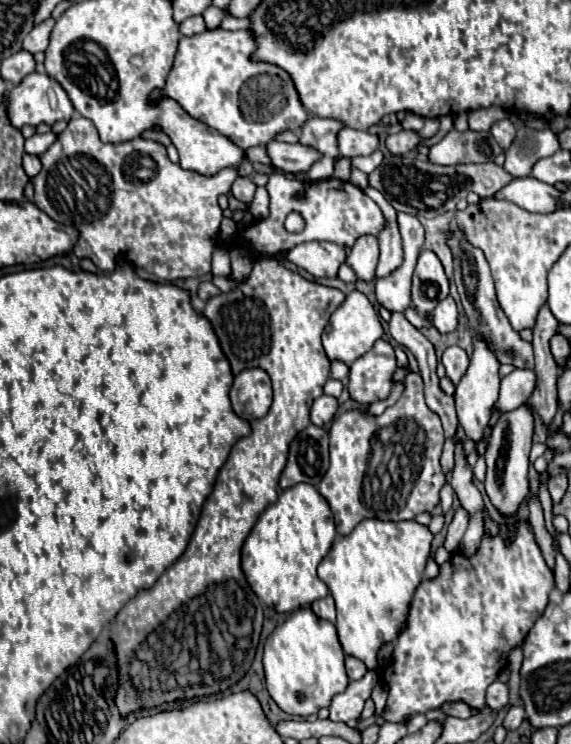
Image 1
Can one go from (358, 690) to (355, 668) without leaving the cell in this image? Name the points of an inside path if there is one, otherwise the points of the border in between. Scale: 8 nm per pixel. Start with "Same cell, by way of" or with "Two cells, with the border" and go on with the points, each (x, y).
Two cells, with the border (349, 681), (361, 680), (362, 676), (365, 676), (367, 671)

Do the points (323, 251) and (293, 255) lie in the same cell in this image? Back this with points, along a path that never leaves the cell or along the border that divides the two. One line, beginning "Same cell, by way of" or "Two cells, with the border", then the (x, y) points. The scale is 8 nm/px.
Same cell, by way of (308, 253)

